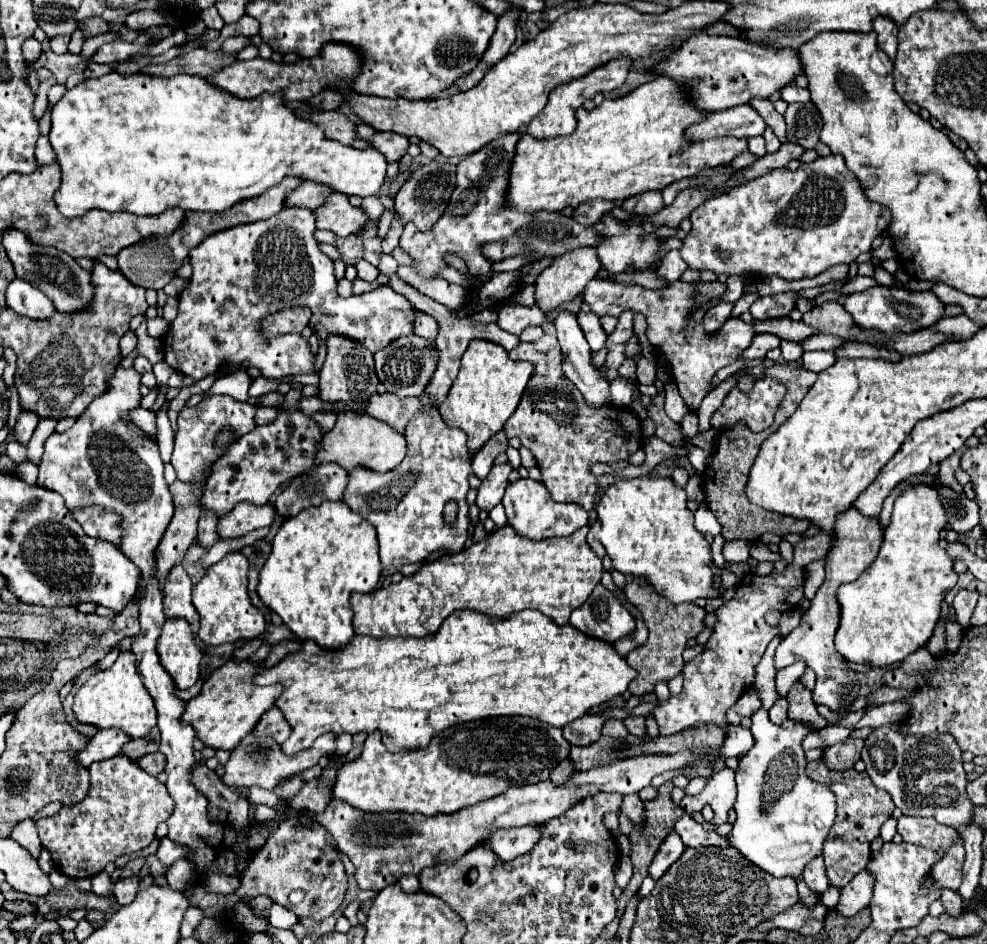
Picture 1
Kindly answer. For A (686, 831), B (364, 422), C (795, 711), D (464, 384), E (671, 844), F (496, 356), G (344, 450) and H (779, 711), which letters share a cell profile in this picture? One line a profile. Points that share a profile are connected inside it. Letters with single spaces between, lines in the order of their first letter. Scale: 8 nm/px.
A
B G
C
D F
E
H

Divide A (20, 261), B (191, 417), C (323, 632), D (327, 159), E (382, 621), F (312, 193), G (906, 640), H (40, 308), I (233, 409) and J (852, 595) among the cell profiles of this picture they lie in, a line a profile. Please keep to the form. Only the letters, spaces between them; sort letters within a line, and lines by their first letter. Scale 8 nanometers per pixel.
A
B I
C
D
E
F
G J
H

